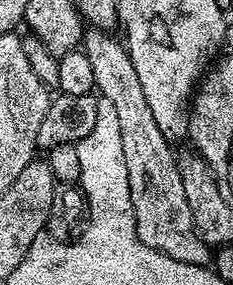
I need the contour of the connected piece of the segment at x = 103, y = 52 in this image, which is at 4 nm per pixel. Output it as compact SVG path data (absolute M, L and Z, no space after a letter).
M91 29L84 34L81 49L89 57L89 65L93 65L93 81L95 91L117 108L117 117L121 121L121 145L125 153L125 169L129 173L129 197L133 201L133 217L137 237L151 249L163 251L169 257L189 265L208 266L212 261L212 248L201 238L195 228L193 213L189 209L189 200L185 197L185 185L181 185L181 173L177 151L174 151L172 140L161 133L157 120L153 117L153 109L149 109L149 100L141 89L141 80L137 77L137 69L133 69L133 61L129 57L126 46L115 40L114 34Z

